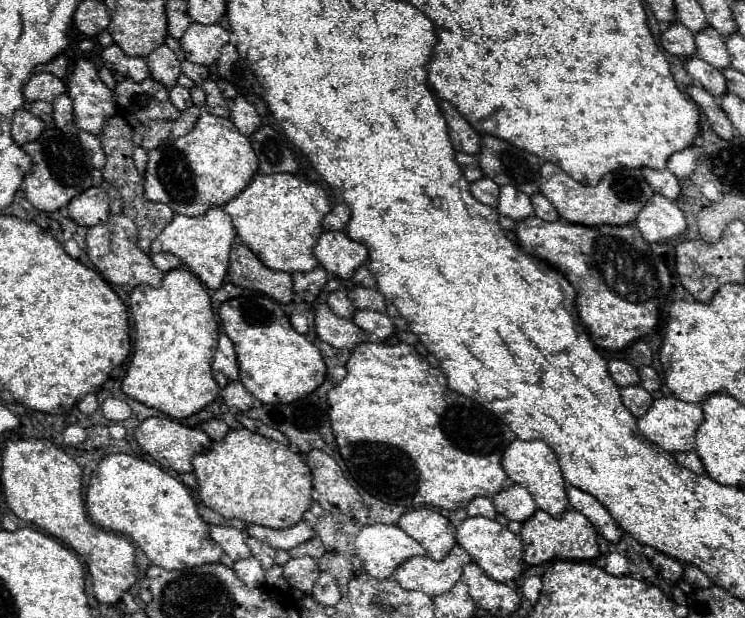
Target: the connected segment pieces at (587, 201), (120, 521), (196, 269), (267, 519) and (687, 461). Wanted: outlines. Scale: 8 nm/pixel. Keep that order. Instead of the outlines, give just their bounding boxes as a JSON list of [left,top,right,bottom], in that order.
[[539,163,653,225],[85,453,223,569],[151,205,235,289],[191,427,313,529],[675,451,705,474]]

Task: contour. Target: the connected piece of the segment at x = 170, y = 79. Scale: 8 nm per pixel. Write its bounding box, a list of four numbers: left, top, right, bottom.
[145,45,181,89]

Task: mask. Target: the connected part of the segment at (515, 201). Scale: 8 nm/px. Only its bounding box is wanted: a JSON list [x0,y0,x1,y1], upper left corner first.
[497,185,533,221]

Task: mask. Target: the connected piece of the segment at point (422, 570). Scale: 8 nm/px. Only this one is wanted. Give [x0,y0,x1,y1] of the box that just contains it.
[393,545,471,597]

